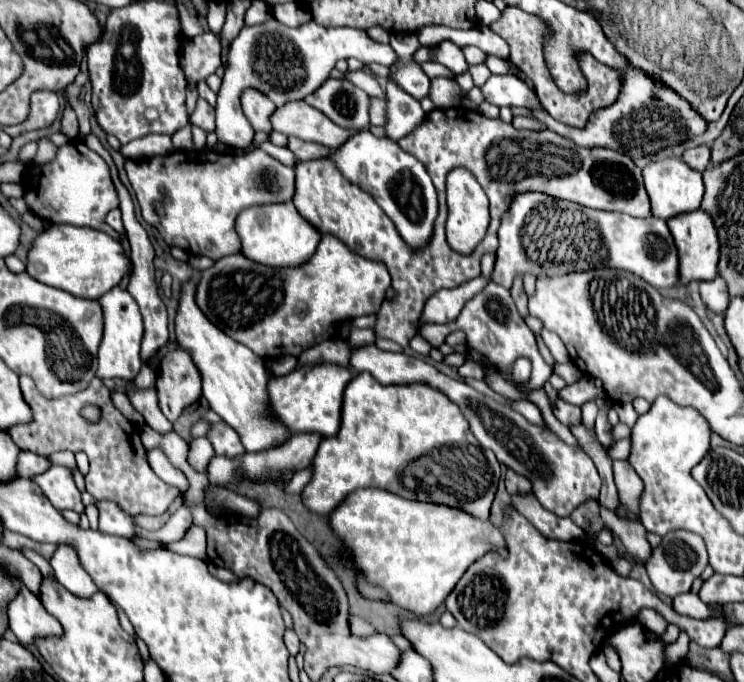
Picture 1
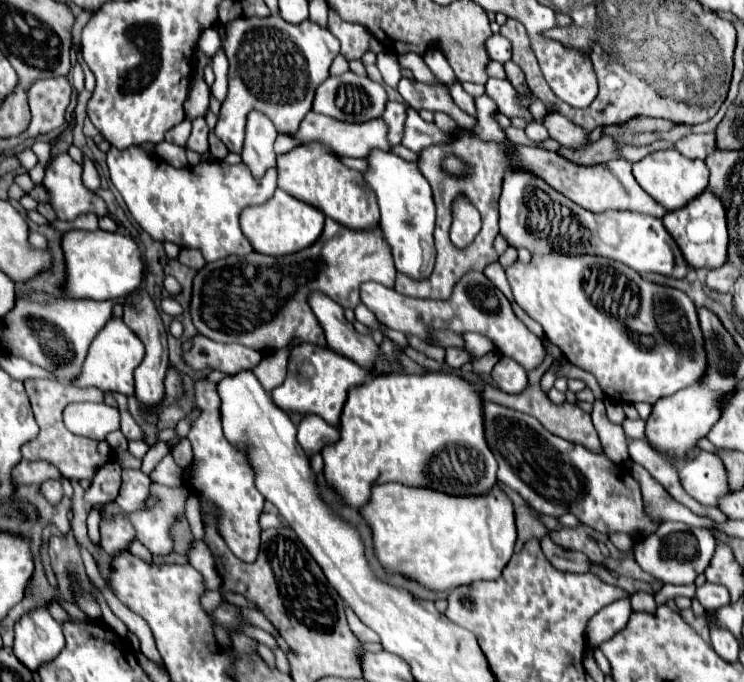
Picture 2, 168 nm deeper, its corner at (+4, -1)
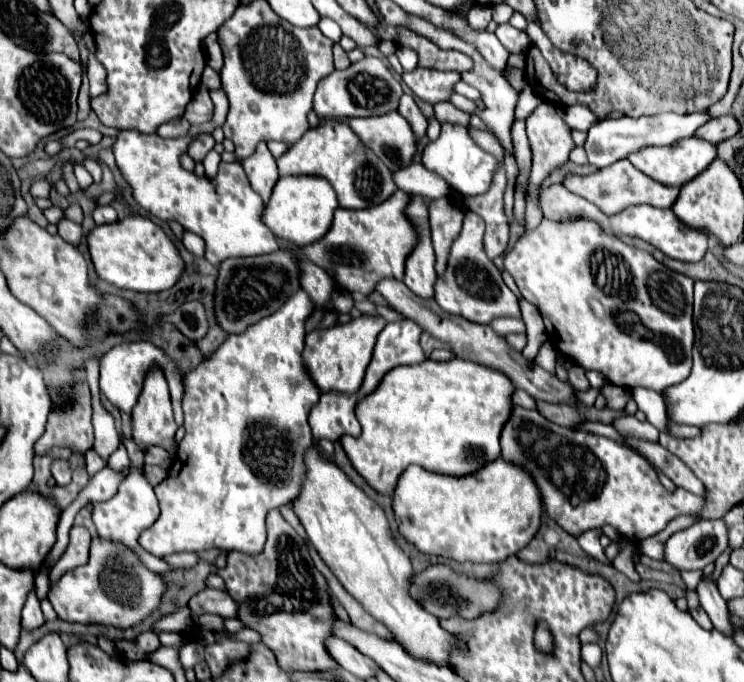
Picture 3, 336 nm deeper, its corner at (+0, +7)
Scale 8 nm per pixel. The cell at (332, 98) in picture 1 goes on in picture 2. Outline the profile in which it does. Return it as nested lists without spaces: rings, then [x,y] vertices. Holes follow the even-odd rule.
[[[346,71],[342,75],[328,77],[316,89],[312,111],[334,117],[334,119],[340,119],[340,121],[348,121],[348,123],[362,123],[362,121],[370,121],[370,119],[380,117],[384,113],[386,101],[388,101],[386,89],[380,83],[376,83],[376,81],[368,79],[368,77],[360,77],[360,75],[352,73],[352,71]]]

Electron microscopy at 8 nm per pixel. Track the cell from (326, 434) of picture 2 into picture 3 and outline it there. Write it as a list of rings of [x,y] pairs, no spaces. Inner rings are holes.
[[[322,393],[320,401],[310,411],[310,427],[316,441],[338,441],[342,435],[360,435],[360,423],[354,415],[358,395],[328,395]]]

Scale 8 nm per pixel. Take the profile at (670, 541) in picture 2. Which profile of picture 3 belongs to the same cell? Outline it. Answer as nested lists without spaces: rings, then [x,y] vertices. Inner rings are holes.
[[[722,519],[700,521],[670,535],[664,543],[664,561],[678,571],[704,569],[728,547],[728,531]]]

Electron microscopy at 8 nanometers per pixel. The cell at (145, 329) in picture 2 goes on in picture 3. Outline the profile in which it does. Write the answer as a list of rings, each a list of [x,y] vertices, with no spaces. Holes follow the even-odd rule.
[[[156,365],[150,367],[150,371],[146,373],[144,379],[144,387],[142,393],[138,397],[136,407],[132,409],[132,421],[134,421],[134,429],[132,429],[132,437],[136,439],[138,447],[142,447],[142,451],[148,445],[158,445],[164,447],[166,451],[172,451],[172,455],[176,455],[176,439],[174,433],[178,429],[176,421],[174,421],[174,413],[172,413],[172,405],[170,405],[170,391],[168,391],[168,381],[164,377],[164,371]]]

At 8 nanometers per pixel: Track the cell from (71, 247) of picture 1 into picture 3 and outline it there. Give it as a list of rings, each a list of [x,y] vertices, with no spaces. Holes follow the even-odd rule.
[[[132,215],[110,225],[96,225],[86,235],[86,243],[98,277],[118,289],[144,293],[164,291],[178,281],[184,269],[184,261],[166,233],[156,223],[140,215]]]

